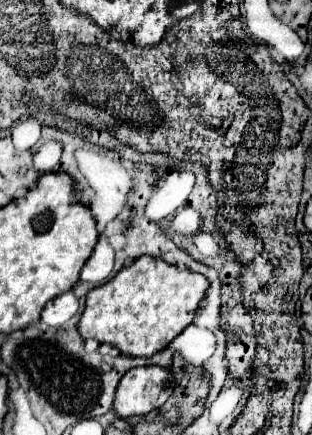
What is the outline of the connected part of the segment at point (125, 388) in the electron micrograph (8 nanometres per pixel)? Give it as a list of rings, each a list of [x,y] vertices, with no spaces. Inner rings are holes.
[[[161,366],[131,368],[119,380],[113,410],[119,418],[147,414],[165,404],[173,392],[173,374]]]

